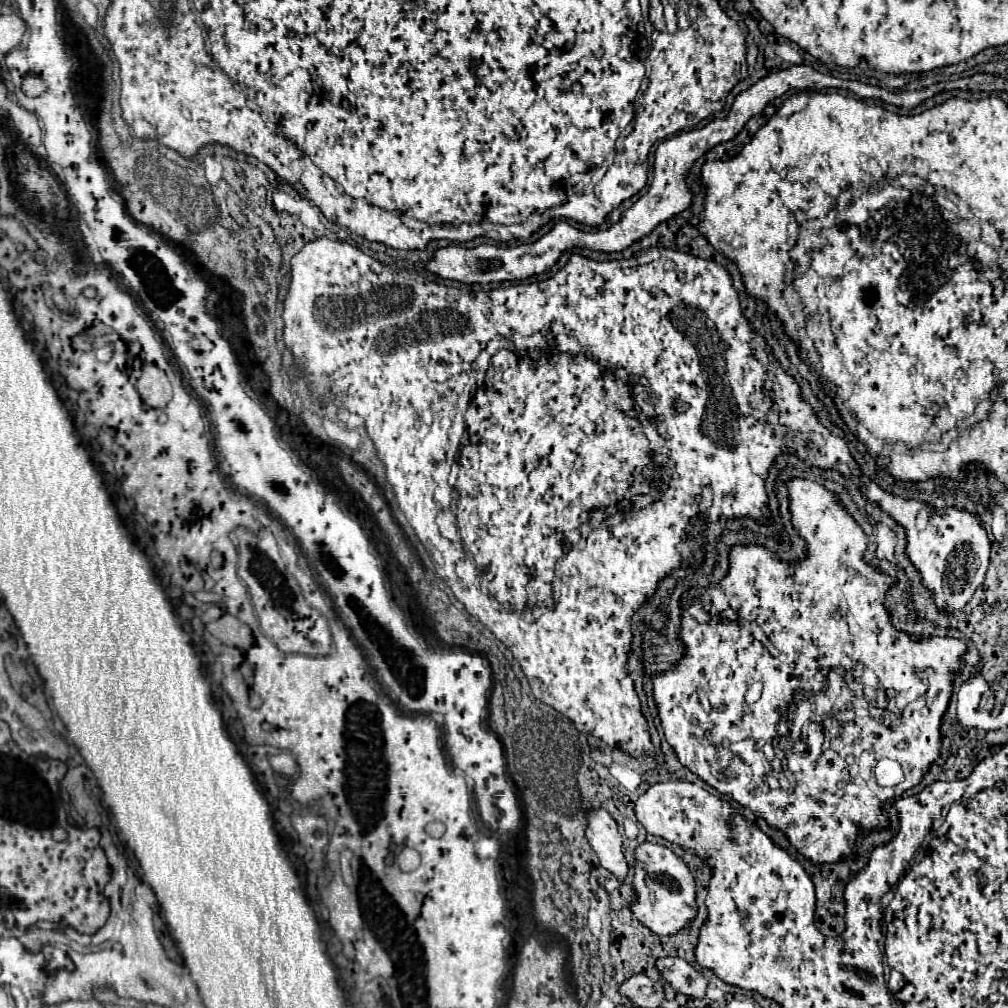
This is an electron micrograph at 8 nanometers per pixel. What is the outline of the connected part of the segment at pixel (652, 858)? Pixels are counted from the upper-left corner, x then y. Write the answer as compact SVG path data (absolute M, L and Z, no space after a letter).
M643 842L637 848L635 878L637 902L631 904L633 914L655 934L671 936L693 924L697 918L697 884L689 866L667 846Z

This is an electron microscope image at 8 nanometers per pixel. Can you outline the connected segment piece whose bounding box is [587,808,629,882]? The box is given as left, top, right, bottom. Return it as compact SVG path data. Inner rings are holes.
M603 808L589 812L587 840L597 852L601 866L623 882L629 874L629 864L623 854L623 836L619 834L617 822Z

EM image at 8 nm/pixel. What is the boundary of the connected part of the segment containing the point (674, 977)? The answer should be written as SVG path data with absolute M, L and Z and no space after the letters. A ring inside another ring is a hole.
M663 958L657 962L657 968L677 992L693 998L705 998L705 990L709 984L707 978L683 958Z

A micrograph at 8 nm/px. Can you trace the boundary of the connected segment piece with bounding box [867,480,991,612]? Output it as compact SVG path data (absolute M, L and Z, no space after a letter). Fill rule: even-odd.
M871 480L867 497L887 510L893 520L907 530L907 556L919 570L923 584L933 592L937 608L945 608L949 612L961 610L971 600L971 594L977 590L977 586L981 586L989 566L991 542L981 518L965 508L947 508L947 512L937 514L927 502L887 494Z

